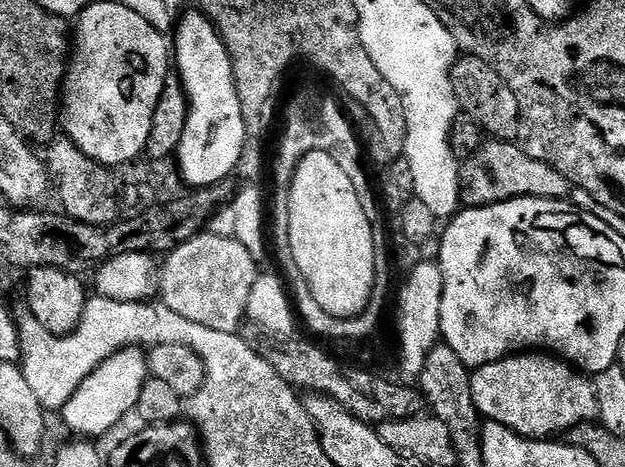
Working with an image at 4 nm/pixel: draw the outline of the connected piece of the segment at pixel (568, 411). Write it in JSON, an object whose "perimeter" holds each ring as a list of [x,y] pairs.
{"perimeter":[[[518,353],[476,368],[472,372],[470,392],[481,417],[490,423],[498,423],[526,439],[549,439],[560,433],[568,433],[575,425],[597,419],[595,389],[588,374],[549,353]]]}

